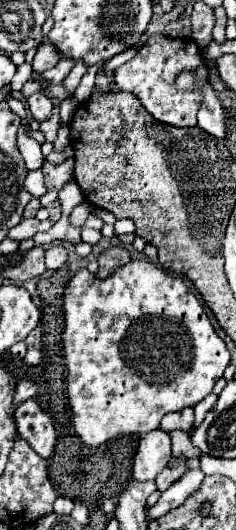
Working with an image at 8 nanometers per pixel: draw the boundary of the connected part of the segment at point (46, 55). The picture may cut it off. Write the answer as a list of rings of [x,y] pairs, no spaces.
[[[44,42],[42,46],[38,46],[38,52],[34,56],[34,62],[32,62],[32,68],[36,74],[42,74],[46,70],[50,70],[52,66],[56,66],[60,60],[60,54],[56,50],[56,46],[52,46],[50,42]]]

